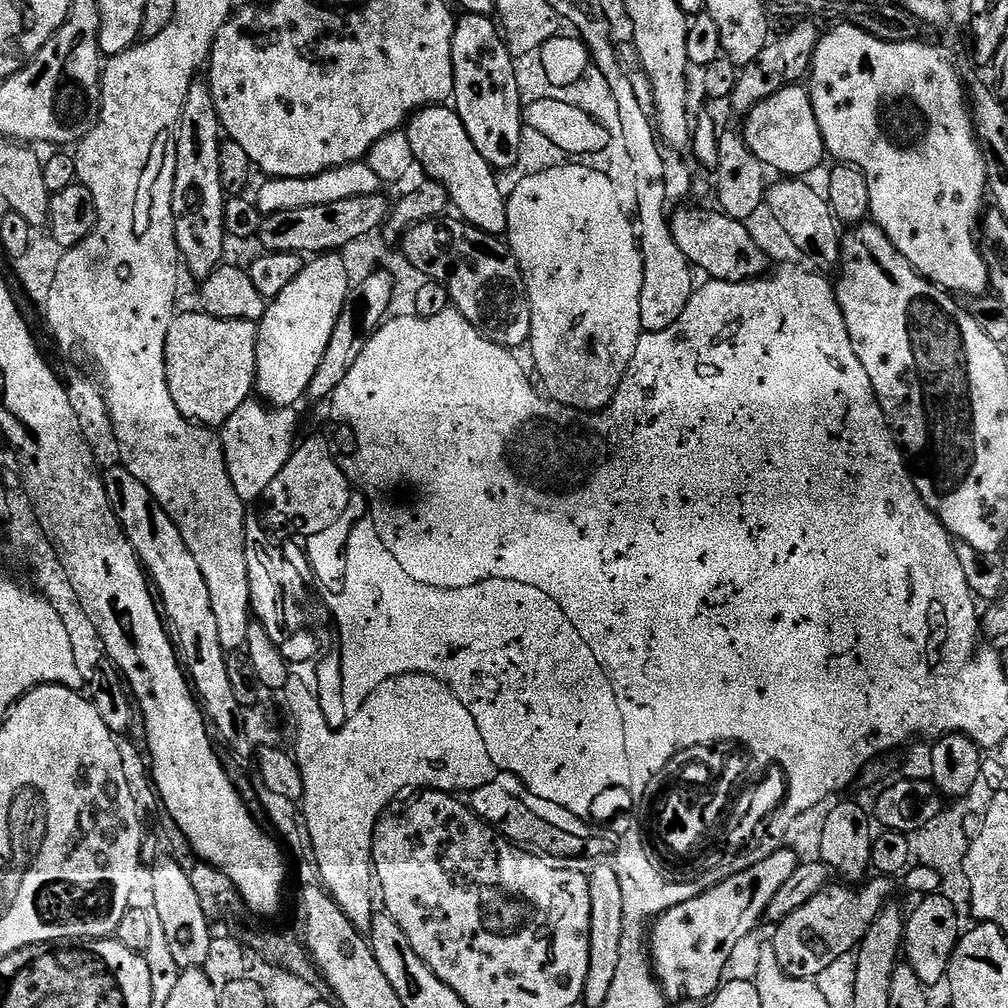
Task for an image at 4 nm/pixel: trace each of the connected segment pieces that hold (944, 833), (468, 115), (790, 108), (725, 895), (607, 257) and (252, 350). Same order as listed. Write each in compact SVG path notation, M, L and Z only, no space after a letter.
M956 806L944 810L921 830L909 835L910 859L915 865L933 869L941 876L944 875L942 894L946 896L955 906L959 922L962 926L969 923L971 919L970 884L964 875L965 855L968 852L970 843L969 833L966 834L966 812Z
M461 15L452 39L454 66L454 107L470 134L470 142L494 170L512 170L518 162L519 146L525 130L525 101L520 101L516 81L517 61L505 44L495 19L487 16Z
M790 84L778 90L770 98L758 102L743 117L742 135L746 146L764 163L765 169L772 168L784 178L804 178L823 160L826 160L826 149L818 118L814 114L812 98L807 87Z
M788 846L779 848L777 852L770 854L770 858L762 858L762 862L750 866L750 870L742 870L742 874L734 874L718 882L710 890L690 898L690 902L682 902L655 917L650 928L652 970L669 1001L701 1000L704 1002L716 995L717 988L725 979L724 971L728 968L728 959L731 958L732 951L759 924L762 924L764 912L770 906L770 898L778 894L778 890L789 880L790 874L794 874L794 870L801 864L801 857L796 857L790 848Z
M569 162L557 168L543 170L542 173L530 174L518 179L516 189L507 197L508 201L508 231L506 243L512 250L518 266L524 275L524 285L528 291L530 302L530 349L532 360L536 363L536 372L544 383L543 391L549 400L557 400L564 408L573 408L575 412L591 414L605 408L614 398L630 362L634 358L634 350L638 346L642 335L640 315L642 306L642 282L644 281L643 254L640 248L637 229L634 227L633 217L624 213L624 204L616 193L616 184L604 172L596 168L587 168L584 162Z
M202 310L196 312L181 311L176 320L170 326L170 334L166 334L166 382L170 386L170 398L174 398L174 406L187 420L193 421L201 426L221 426L223 425L236 410L242 406L253 395L256 386L256 367L258 366L258 334L259 327L250 320L223 320L208 316Z

